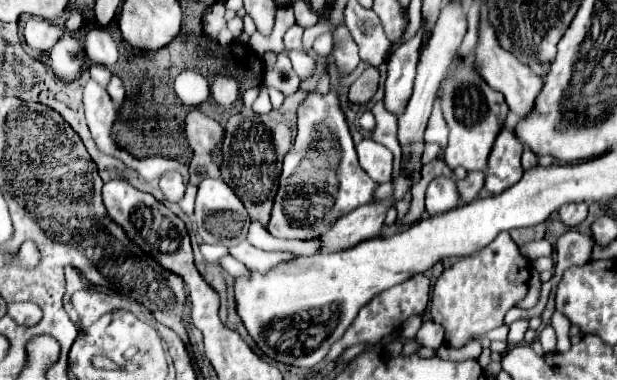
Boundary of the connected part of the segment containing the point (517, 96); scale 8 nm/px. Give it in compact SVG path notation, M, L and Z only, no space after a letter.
M481 22L481 42L475 48L475 68L493 90L497 90L497 92L501 92L505 96L505 102L507 102L507 106L509 106L509 110L513 114L527 116L533 110L537 92L541 92L541 88L543 88L543 78L537 76L529 66L515 60L509 52L505 52L497 44L495 32L487 22Z

